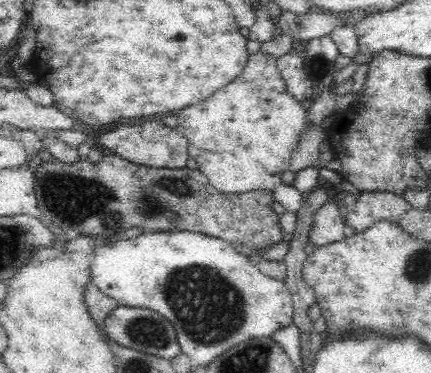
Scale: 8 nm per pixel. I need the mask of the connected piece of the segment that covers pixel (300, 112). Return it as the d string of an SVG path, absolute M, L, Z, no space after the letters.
M260 51L249 56L244 71L232 83L216 90L207 100L174 114L178 117L175 130L187 139L189 157L196 160L197 168L215 189L227 194L276 190L308 120L305 106L287 92L277 69L277 58Z

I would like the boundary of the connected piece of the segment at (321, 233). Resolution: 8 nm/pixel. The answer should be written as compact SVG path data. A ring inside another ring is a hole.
M326 202L318 208L312 216L312 224L309 228L309 242L316 247L330 242L344 240L349 233L345 218L340 213L336 202Z

